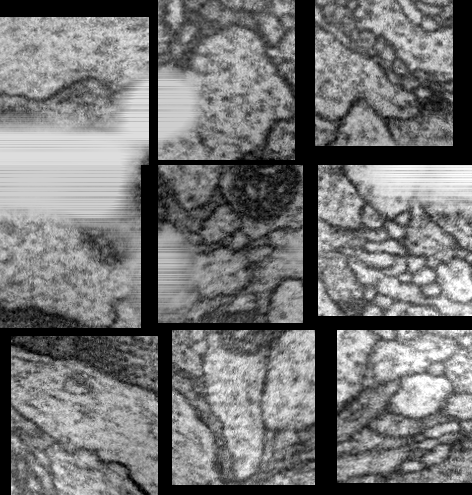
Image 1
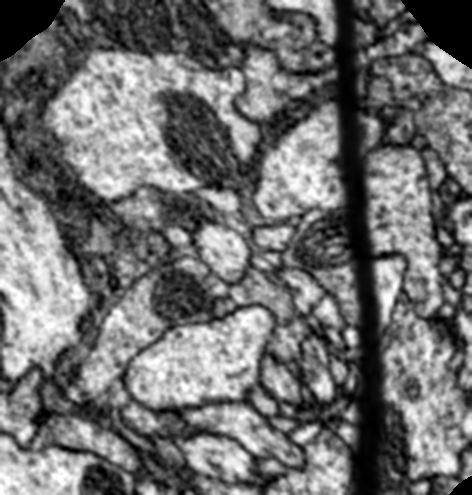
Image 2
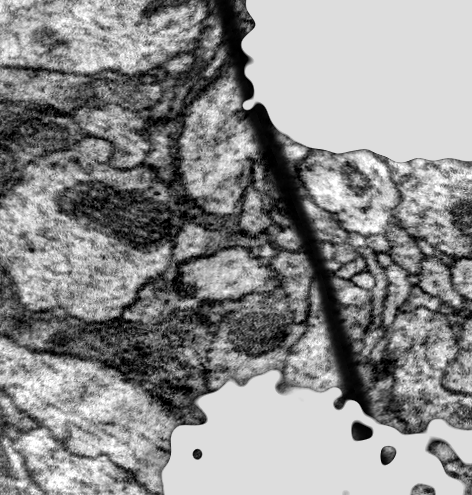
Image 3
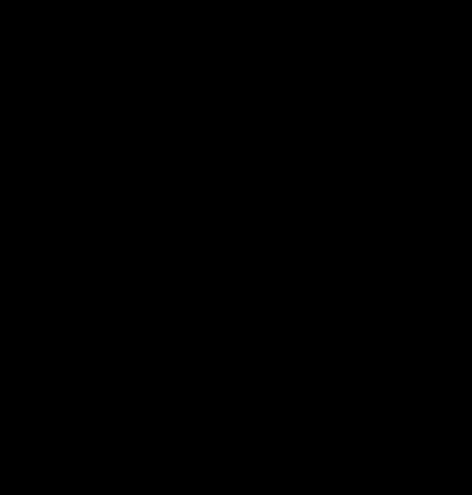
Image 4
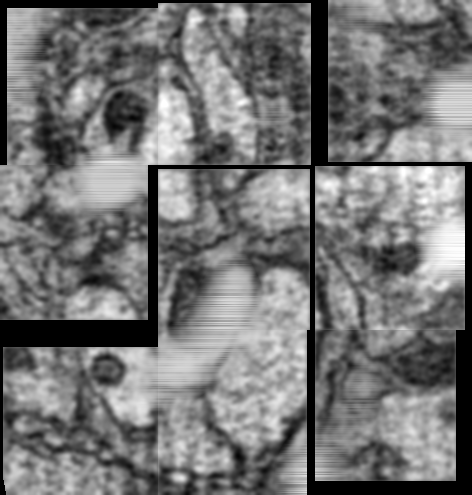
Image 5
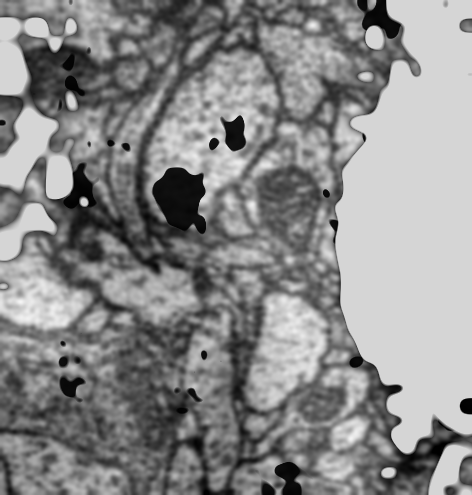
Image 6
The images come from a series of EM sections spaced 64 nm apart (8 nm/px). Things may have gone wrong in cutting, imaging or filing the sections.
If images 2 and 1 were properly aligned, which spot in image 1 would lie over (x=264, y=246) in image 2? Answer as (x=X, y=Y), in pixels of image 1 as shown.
(x=223, y=237)

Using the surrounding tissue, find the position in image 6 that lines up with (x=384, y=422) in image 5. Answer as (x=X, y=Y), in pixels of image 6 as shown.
(x=114, y=31)

